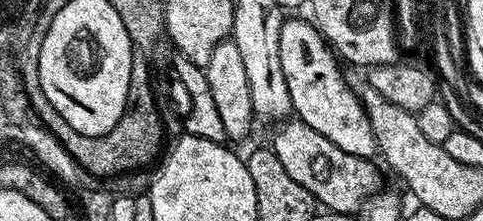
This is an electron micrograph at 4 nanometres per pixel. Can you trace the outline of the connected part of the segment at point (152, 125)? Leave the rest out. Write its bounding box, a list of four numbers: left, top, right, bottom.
[17,35,165,179]

